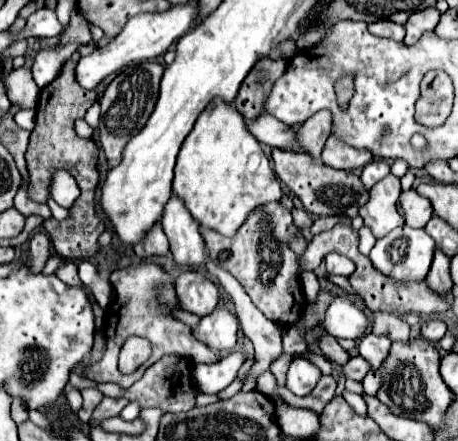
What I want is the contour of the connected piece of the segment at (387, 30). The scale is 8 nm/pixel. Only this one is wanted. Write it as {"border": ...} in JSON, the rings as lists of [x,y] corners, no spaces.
{"border":[[[377,21],[377,23],[371,23],[369,25],[369,31],[373,35],[377,35],[377,37],[389,37],[393,41],[403,41],[403,37],[405,37],[405,27],[393,23],[393,21]]]}

